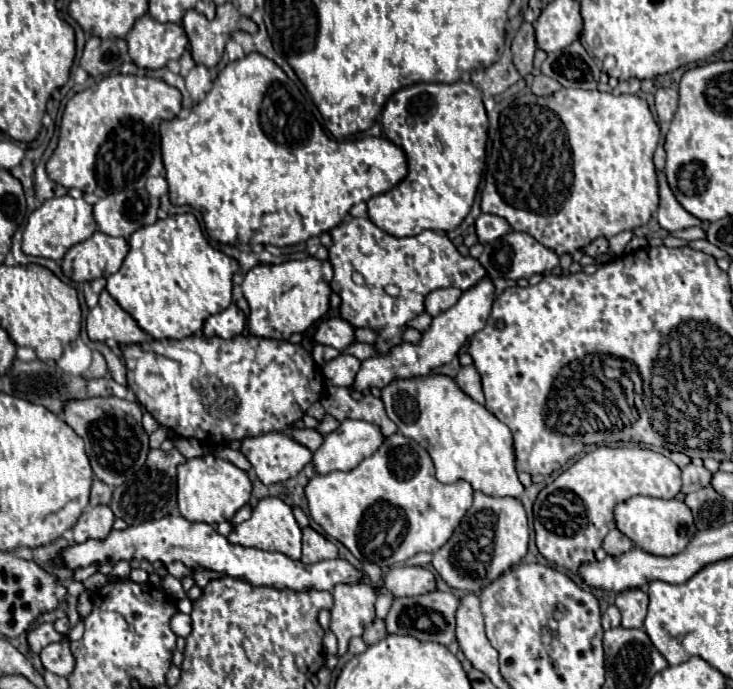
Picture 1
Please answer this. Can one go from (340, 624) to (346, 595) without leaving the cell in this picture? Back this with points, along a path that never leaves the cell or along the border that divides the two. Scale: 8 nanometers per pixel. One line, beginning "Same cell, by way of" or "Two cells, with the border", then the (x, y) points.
Same cell, by way of (346, 619)

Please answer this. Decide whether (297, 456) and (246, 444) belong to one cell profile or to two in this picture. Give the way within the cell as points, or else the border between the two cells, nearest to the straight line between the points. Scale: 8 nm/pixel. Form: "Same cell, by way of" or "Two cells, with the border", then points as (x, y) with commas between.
Same cell, by way of (276, 439)

